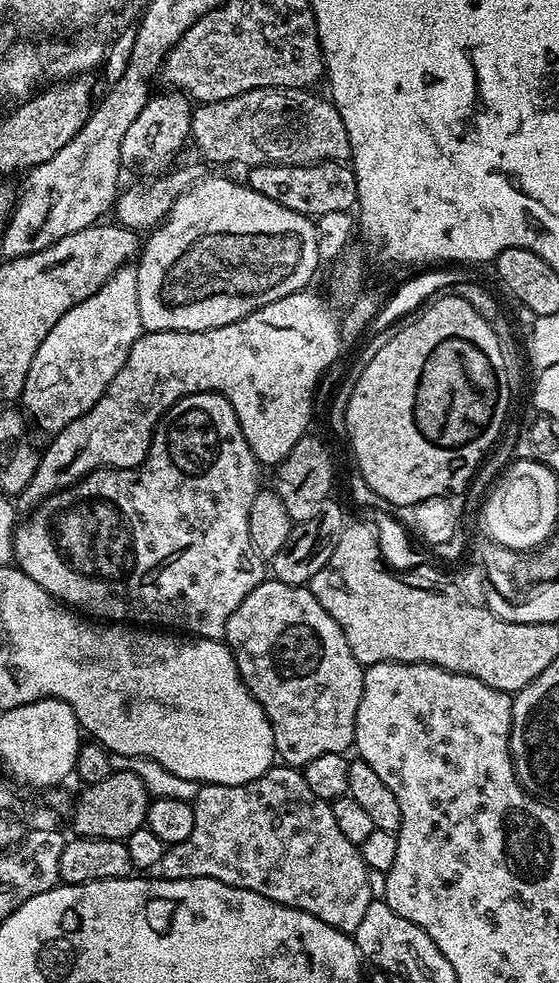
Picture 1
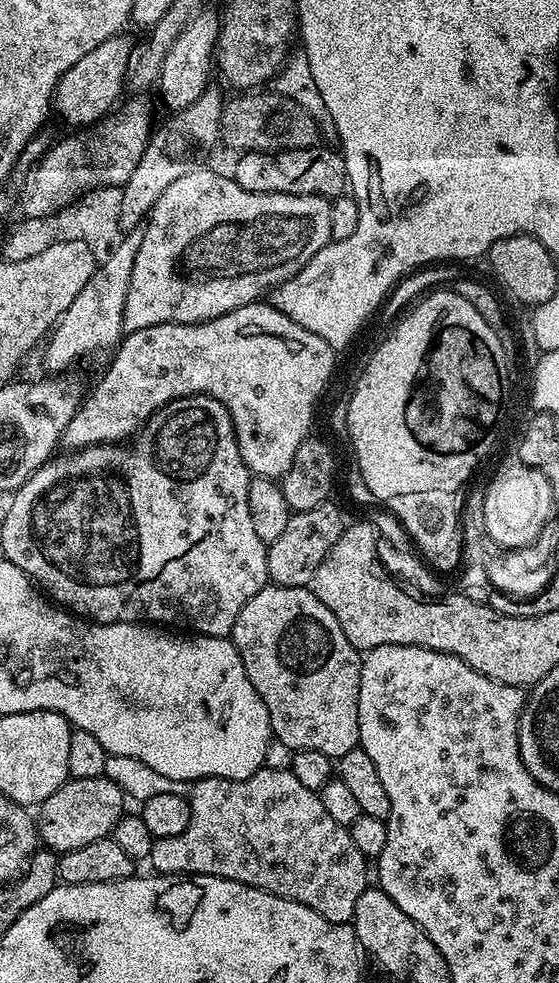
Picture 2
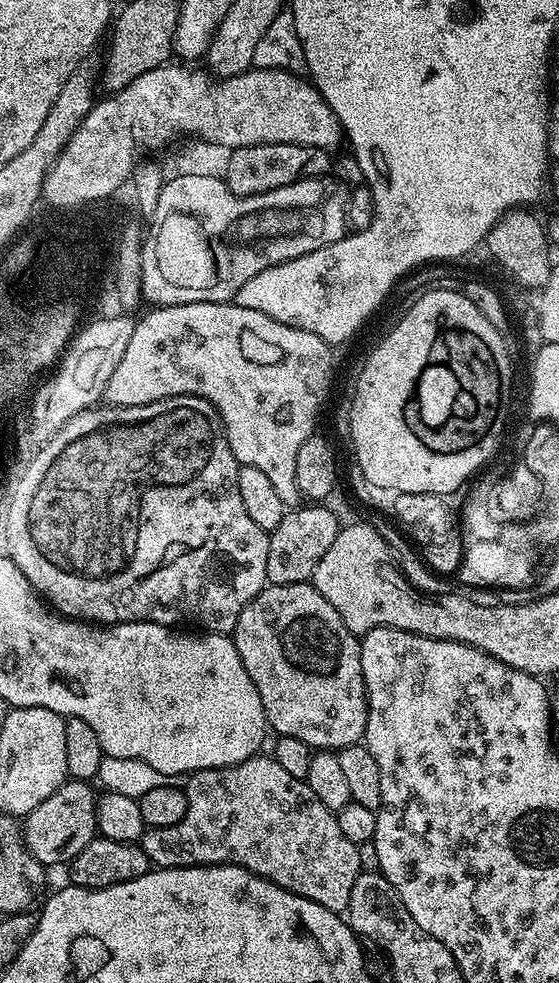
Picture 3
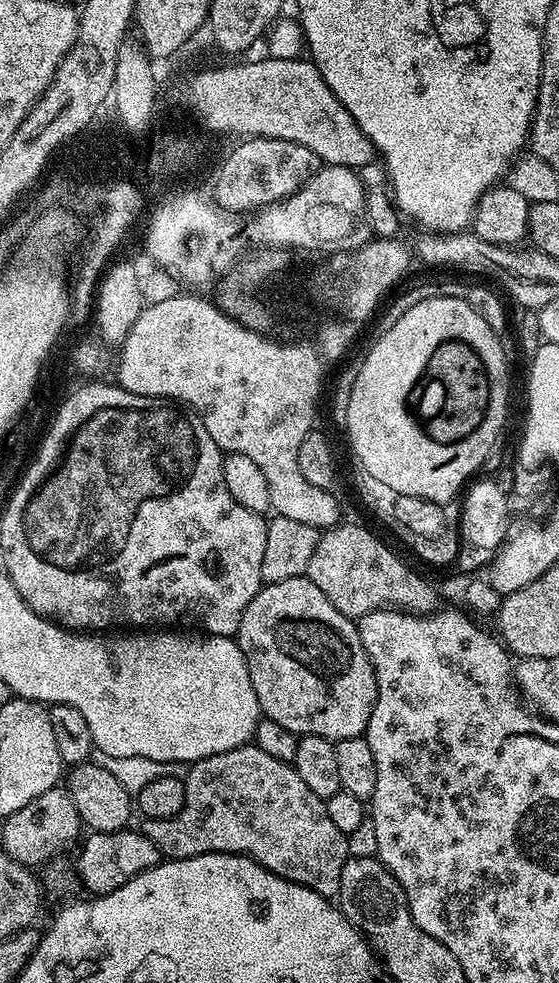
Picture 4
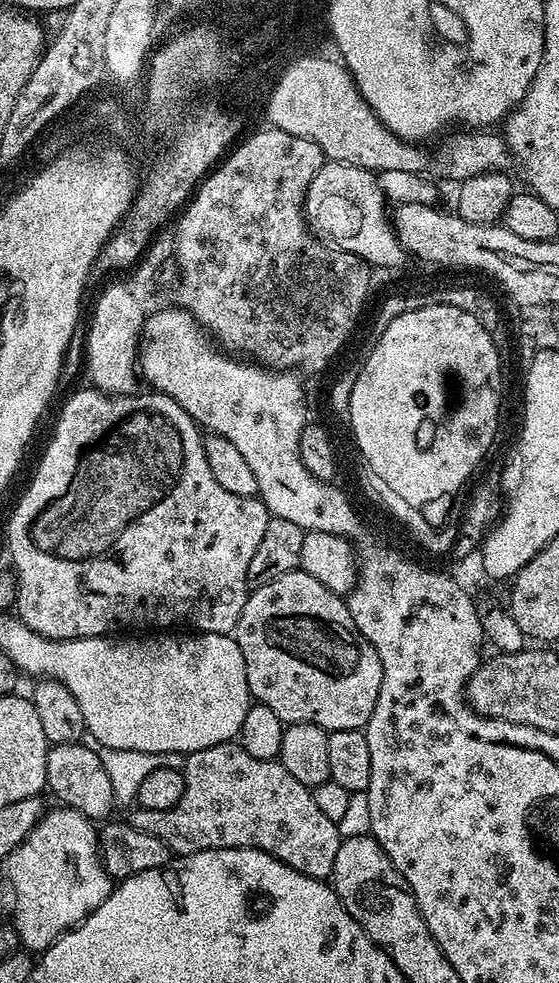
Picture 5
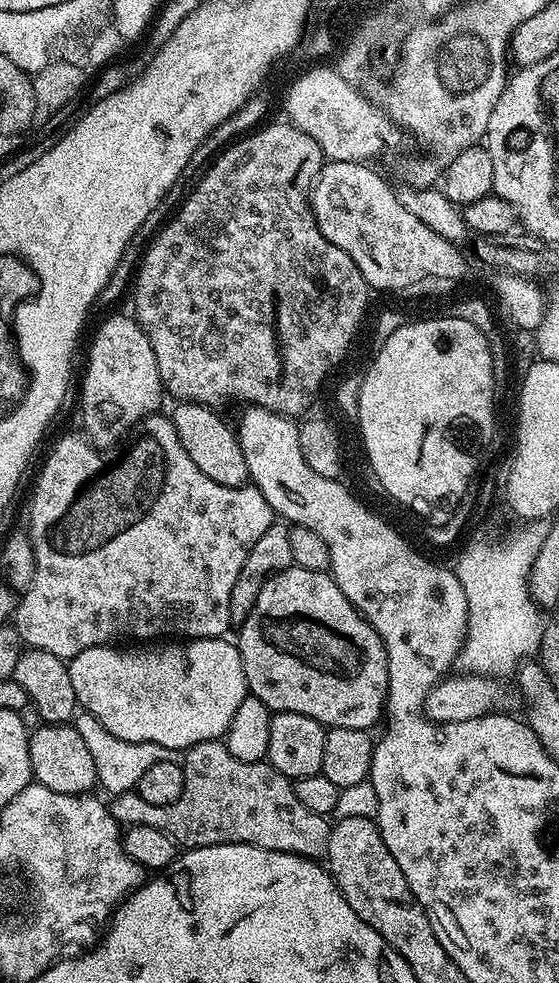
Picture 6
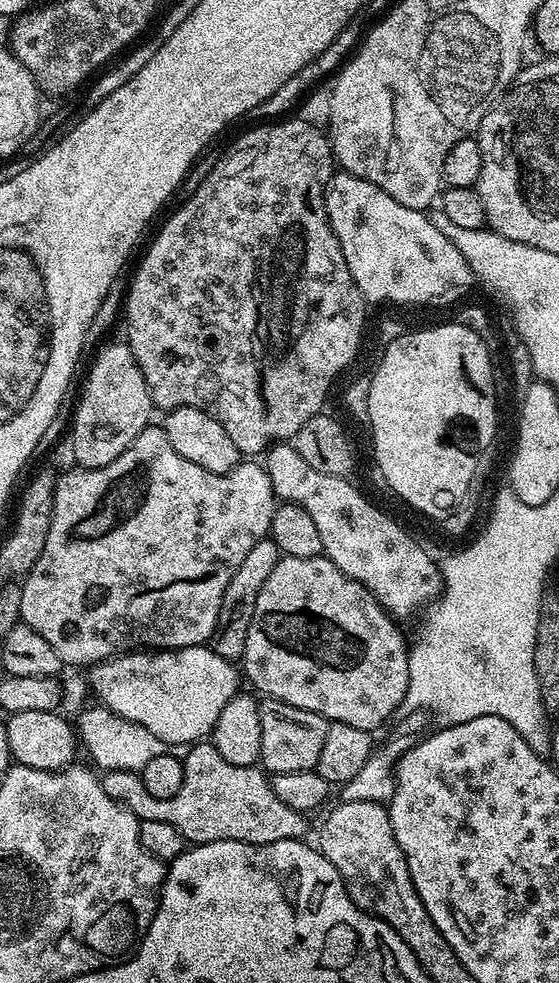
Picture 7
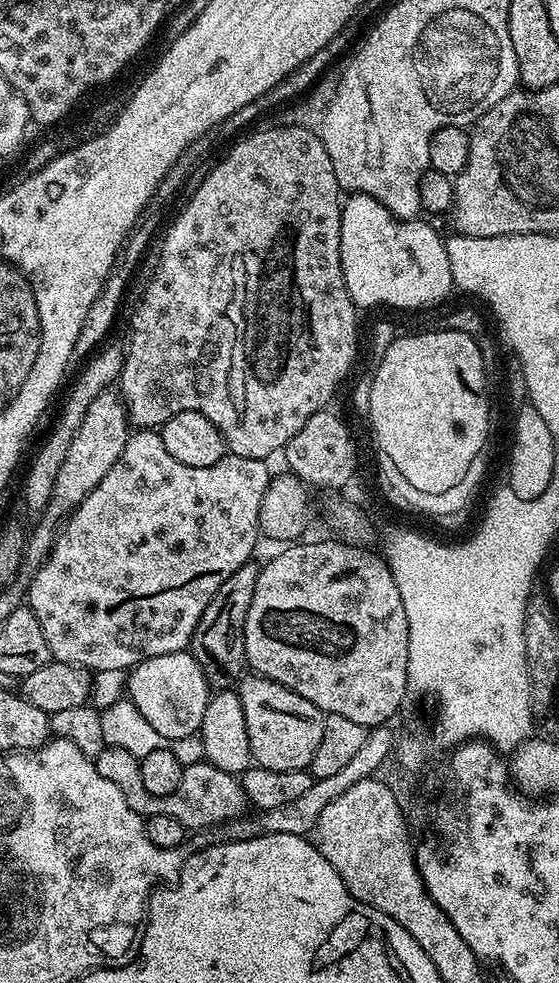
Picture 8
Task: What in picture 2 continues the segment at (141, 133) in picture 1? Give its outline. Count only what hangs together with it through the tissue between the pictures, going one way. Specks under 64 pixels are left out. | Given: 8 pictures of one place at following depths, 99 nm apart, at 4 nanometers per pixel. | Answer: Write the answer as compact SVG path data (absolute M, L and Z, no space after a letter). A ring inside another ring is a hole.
M200 12L185 24L182 34L170 46L160 67L158 89L168 110L179 110L190 106L210 87L208 75L214 72L216 40L220 36L221 17L212 12Z

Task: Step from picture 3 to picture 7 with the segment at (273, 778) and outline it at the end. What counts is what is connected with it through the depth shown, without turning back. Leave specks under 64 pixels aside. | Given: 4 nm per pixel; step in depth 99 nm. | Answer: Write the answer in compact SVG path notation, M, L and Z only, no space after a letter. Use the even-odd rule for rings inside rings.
M197 742L191 745L186 759L186 771L182 790L174 794L174 798L154 798L146 786L142 786L142 778L138 772L127 772L126 770L114 770L104 772L100 785L110 798L114 798L123 808L128 808L136 815L139 821L156 819L157 822L170 822L174 830L184 835L189 845L209 844L210 842L222 842L223 840L241 840L247 844L269 844L279 840L304 840L307 837L308 824L305 813L286 806L274 794L269 777L259 767L234 766L218 754L218 750L211 742Z

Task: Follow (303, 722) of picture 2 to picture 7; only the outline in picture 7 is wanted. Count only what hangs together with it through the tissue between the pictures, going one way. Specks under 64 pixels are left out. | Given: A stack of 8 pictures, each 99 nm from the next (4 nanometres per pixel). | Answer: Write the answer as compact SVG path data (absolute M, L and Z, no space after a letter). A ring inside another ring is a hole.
M281 555L278 566L266 578L266 586L258 594L258 602L254 606L254 618L250 622L250 630L246 634L246 650L242 657L242 672L248 675L248 680L253 684L261 697L270 700L281 700L290 706L298 706L302 710L310 710L314 714L323 716L325 720L337 724L346 722L346 726L358 726L358 730L372 732L380 728L404 703L404 695L408 689L408 653L409 641L404 641L400 633L401 625L376 601L376 595L362 582L350 578L334 566L334 562L327 556L311 556L310 558L298 558L297 556Z

